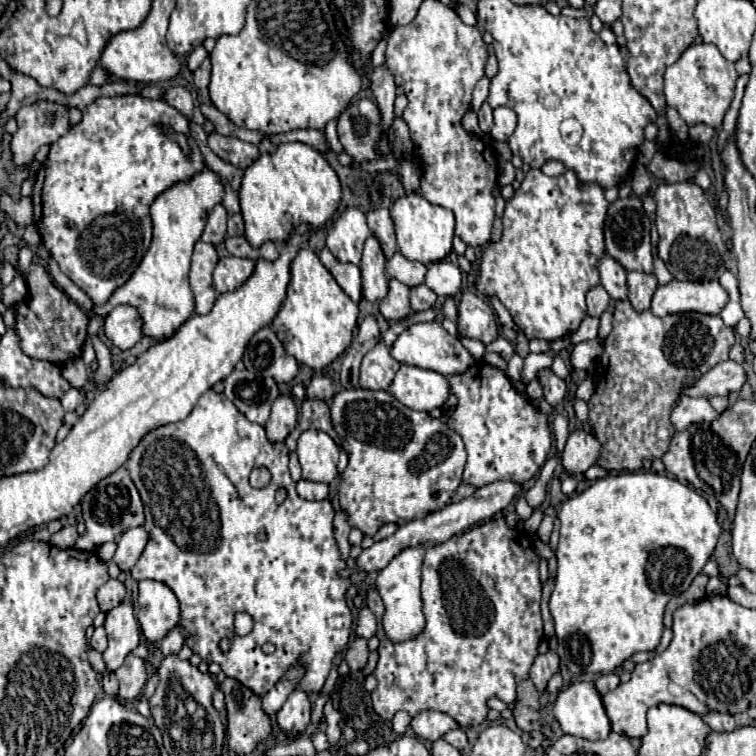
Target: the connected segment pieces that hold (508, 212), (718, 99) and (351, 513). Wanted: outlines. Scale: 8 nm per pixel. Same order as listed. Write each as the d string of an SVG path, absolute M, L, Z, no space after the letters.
M531 168L521 186L515 190L513 198L507 202L505 206L505 212L503 212L503 236L499 242L489 242L483 252L481 252L481 260L479 260L479 266L477 266L477 290L481 294L485 294L487 298L493 294L501 300L501 304L511 312L515 324L521 328L521 332L531 340L531 338L539 338L539 340L547 340L547 342L553 342L557 338L567 338L571 336L581 320L587 316L587 308L585 308L585 294L587 290L591 290L593 286L599 284L599 262L601 262L601 256L605 256L605 240L603 240L603 222L605 222L605 216L607 216L607 208L609 208L609 202L605 200L603 196L603 188L597 186L595 183L587 183L585 186L577 180L575 172L573 170L567 170L563 172L561 176L545 176L541 170L537 168Z
M691 44L681 54L681 58L665 70L667 106L675 108L689 126L703 122L707 126L719 128L725 112L731 106L737 78L739 74L735 70L735 64L725 60L715 44Z
M363 388L337 392L331 402L331 422L349 456L349 464L341 474L339 484L339 506L347 514L349 524L367 536L373 536L385 522L395 522L401 526L409 520L423 518L427 512L445 508L461 484L467 460L461 436L427 412L415 412L403 406L389 392Z

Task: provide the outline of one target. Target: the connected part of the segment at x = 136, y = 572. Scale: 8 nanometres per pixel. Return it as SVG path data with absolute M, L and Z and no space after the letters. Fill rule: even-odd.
M207 390L197 406L193 408L193 412L183 420L183 422L175 422L175 424L165 424L161 428L155 428L153 432L145 434L141 438L141 444L137 446L137 450L133 450L133 460L129 460L125 466L141 494L141 500L143 500L143 506L145 506L145 530L149 534L149 542L141 554L141 558L137 560L137 564L133 566L131 570L131 576L135 580L145 580L145 578L151 578L151 580L159 580L159 582L165 582L179 598L179 604L181 604L181 624L185 626L187 630L187 644L189 648L199 654L203 658L203 662L211 664L211 662L217 662L221 666L221 670L229 676L229 678L235 678L239 680L241 684L245 684L247 688L251 688L257 696L265 696L277 682L279 678L285 674L285 670L295 664L295 662L301 662L307 672L305 676L301 678L299 686L301 690L309 692L309 694L317 694L327 676L329 676L329 670L333 666L333 658L337 656L337 652L343 652L347 648L347 642L349 642L349 634L351 634L351 610L347 608L347 602L345 602L345 592L349 588L349 580L347 578L339 578L337 572L341 568L345 568L345 562L341 560L339 556L339 550L337 550L337 544L335 544L335 538L333 538L333 516L335 516L335 510L331 506L329 500L321 500L321 502L309 502L309 500L303 500L297 496L295 492L295 482L291 480L289 476L289 468L287 468L287 462L289 462L289 450L285 448L285 444L281 442L269 442L267 436L265 436L265 428L259 426L259 424L253 424L249 420L245 420L245 416L241 416L241 412L235 408L235 404L231 400L225 400L225 394L219 394L215 390ZM255 466L265 466L269 468L269 472L273 474L273 482L263 488L263 490L255 490L249 486L249 472L255 468ZM233 472L239 472L239 480L233 484L229 484L229 480L225 480L225 474L227 476L233 476ZM277 488L285 488L287 490L287 498L283 504L277 504L275 502L275 492ZM259 530L265 530L267 532L267 538L265 540L257 540L257 532ZM235 612L247 612L251 614L253 618L253 630L247 634L247 636L235 636L233 634L233 616ZM221 638L231 638L231 650L227 654L223 654L219 650L219 640ZM265 642L271 642L275 646L275 652L273 654L265 654L261 650L261 646Z

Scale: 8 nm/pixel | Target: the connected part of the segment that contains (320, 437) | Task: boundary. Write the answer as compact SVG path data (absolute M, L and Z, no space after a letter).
M305 430L299 436L297 456L305 480L329 484L337 478L339 450L333 438L323 430Z

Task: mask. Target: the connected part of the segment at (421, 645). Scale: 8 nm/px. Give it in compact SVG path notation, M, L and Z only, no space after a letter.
M505 518L489 520L485 524L469 528L461 536L453 536L453 538L449 538L443 544L435 544L435 546L427 548L425 560L423 560L423 574L421 574L421 598L423 598L423 612L425 612L425 618L427 618L425 630L417 638L413 638L413 640L393 644L391 640L385 638L385 632L383 632L383 626L381 626L381 616L383 616L381 596L377 594L375 584L367 588L365 602L367 602L369 610L375 614L375 618L377 618L377 638L379 638L379 662L377 662L375 672L373 672L375 678L377 678L377 688L371 692L373 708L385 720L393 720L395 712L399 712L399 710L405 710L409 716L417 716L423 710L439 710L439 712L445 712L451 718L455 718L455 722L459 726L465 726L465 728L467 726L479 726L487 718L487 712L489 712L487 700L489 698L499 698L499 700L503 700L507 704L511 704L515 700L515 686L529 676L529 668L531 668L531 664L533 664L533 660L537 656L537 646L539 646L539 640L543 638L543 620L541 620L541 612L539 612L539 604L541 604L539 556L533 552L531 540L529 540L529 536L523 530L509 528Z

